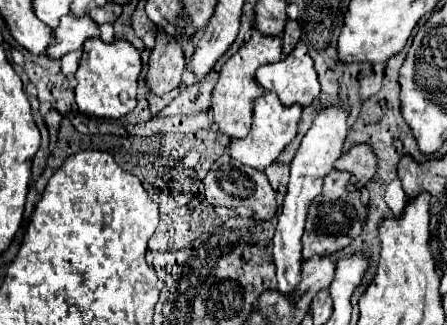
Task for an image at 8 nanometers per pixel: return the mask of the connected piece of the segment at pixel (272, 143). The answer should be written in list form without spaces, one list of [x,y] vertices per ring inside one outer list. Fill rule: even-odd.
[[[267,92],[267,94],[259,96],[255,100],[255,104],[253,104],[253,126],[251,126],[251,132],[245,138],[239,138],[239,140],[231,142],[229,156],[239,160],[245,166],[251,166],[251,168],[257,168],[257,170],[265,170],[281,154],[281,150],[295,138],[299,118],[301,118],[301,106],[299,104],[283,106],[273,92]]]

